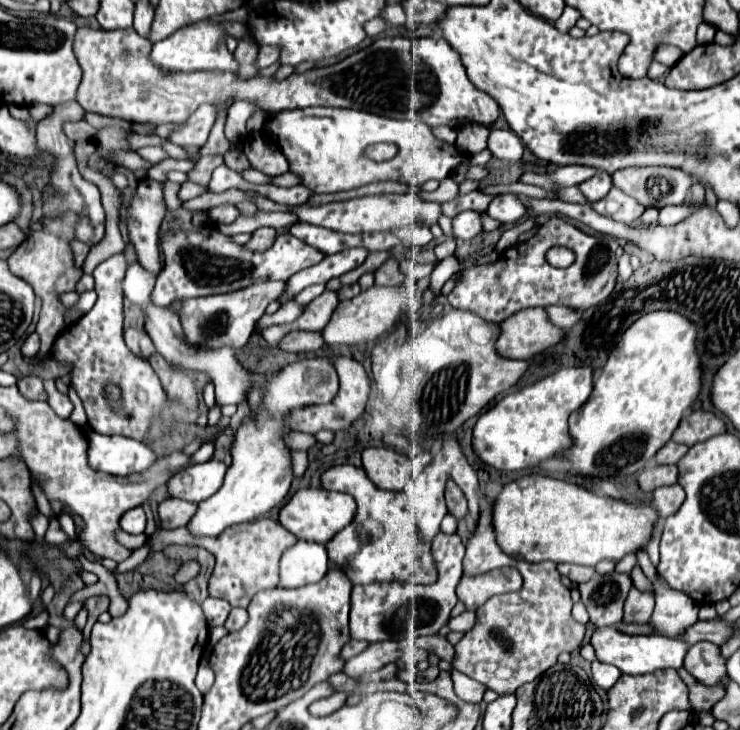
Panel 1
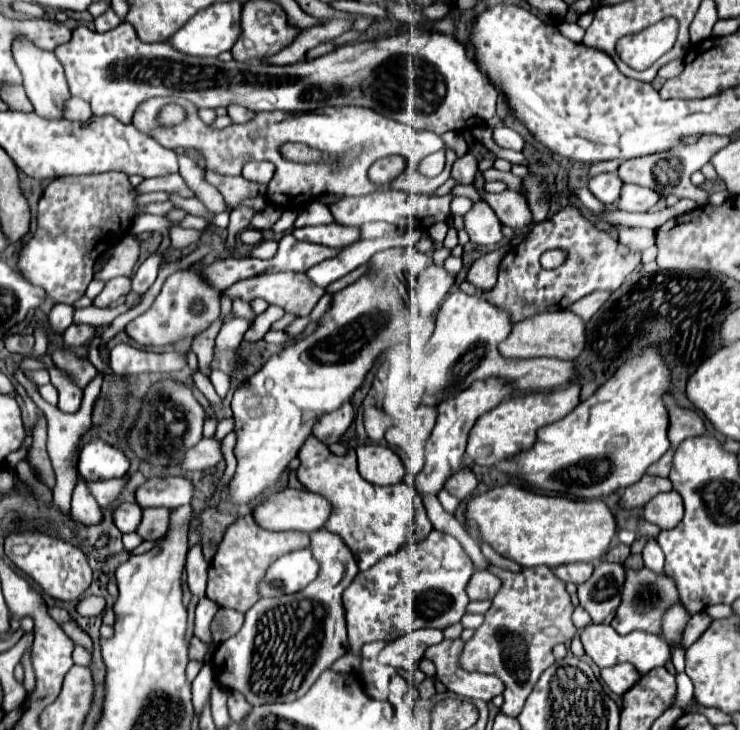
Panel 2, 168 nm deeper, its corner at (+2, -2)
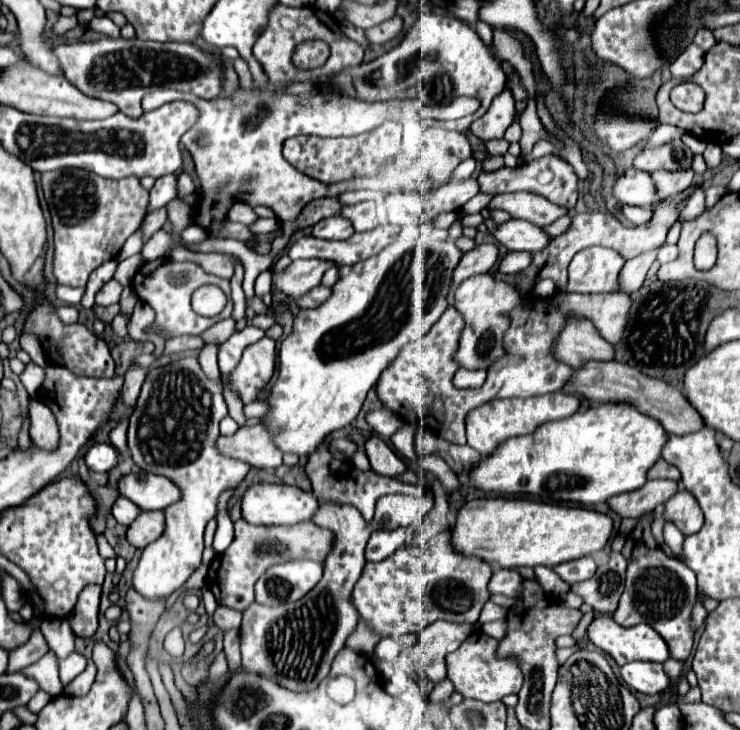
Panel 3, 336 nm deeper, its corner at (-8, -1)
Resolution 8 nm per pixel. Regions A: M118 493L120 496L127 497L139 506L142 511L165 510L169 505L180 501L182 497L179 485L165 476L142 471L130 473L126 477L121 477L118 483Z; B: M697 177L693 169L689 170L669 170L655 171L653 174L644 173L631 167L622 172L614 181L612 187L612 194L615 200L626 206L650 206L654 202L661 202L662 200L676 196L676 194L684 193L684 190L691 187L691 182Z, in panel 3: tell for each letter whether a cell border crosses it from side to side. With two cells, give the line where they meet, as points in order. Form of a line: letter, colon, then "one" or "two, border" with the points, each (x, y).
A: one
B: two, border (650, 174), (656, 193), (661, 200)

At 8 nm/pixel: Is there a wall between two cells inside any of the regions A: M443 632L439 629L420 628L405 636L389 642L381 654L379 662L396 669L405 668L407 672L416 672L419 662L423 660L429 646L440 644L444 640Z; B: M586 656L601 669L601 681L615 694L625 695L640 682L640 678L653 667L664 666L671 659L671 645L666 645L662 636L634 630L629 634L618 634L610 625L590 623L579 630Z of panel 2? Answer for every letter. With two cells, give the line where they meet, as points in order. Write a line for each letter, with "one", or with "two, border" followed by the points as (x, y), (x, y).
A: one
B: two, border (601, 669), (615, 663), (628, 661), (641, 675)

